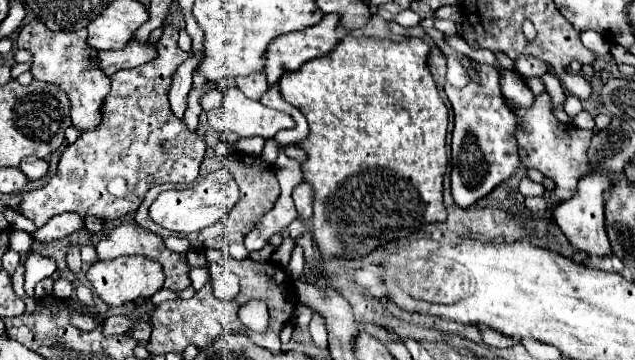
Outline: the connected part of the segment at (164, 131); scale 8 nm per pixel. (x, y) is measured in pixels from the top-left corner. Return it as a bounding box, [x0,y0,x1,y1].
[21,25,205,227]

